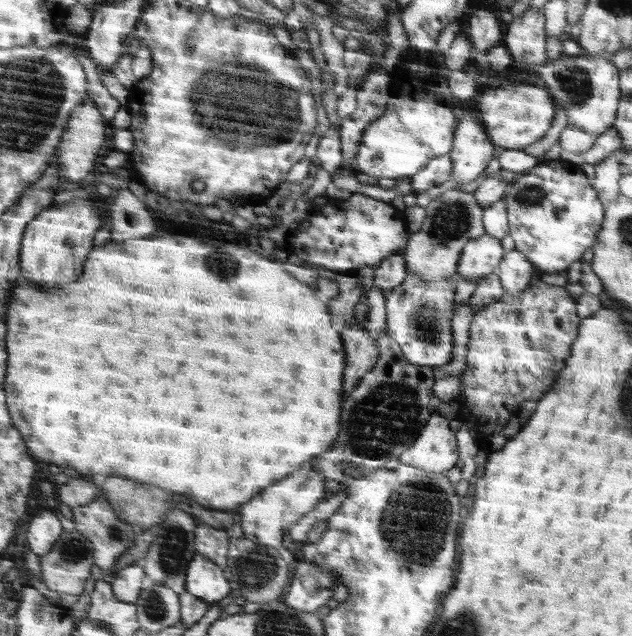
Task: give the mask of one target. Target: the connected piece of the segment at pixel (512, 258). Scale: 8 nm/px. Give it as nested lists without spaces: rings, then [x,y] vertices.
[[[516,248],[504,253],[504,260],[497,268],[505,295],[519,297],[532,280],[534,264]]]

